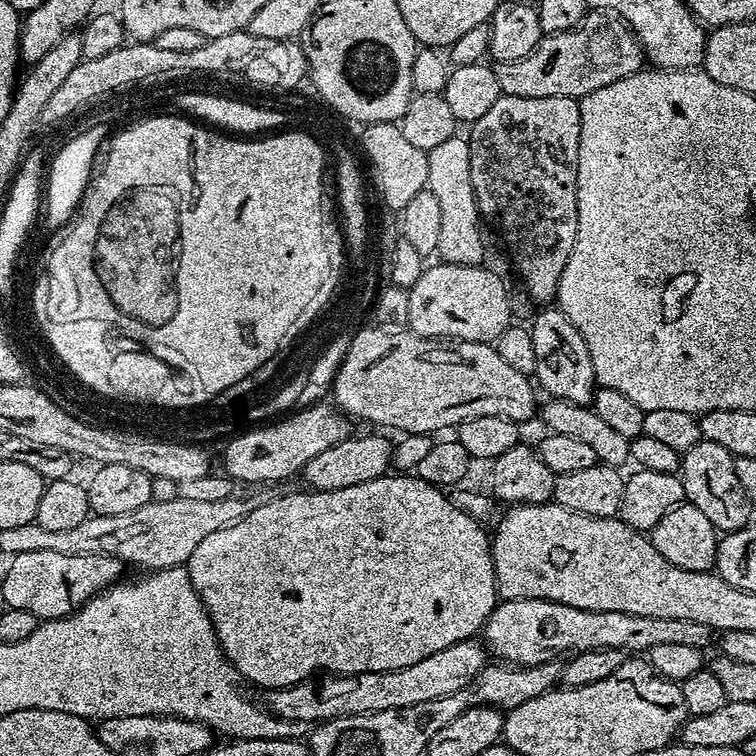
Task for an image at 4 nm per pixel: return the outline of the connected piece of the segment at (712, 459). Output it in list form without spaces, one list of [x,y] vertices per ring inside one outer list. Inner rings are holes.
[[[705,439],[683,453],[681,459],[680,477],[687,503],[701,510],[716,530],[724,534],[747,527],[751,521],[750,514],[754,512],[739,485],[738,476],[734,474],[734,460],[735,457],[724,446]]]

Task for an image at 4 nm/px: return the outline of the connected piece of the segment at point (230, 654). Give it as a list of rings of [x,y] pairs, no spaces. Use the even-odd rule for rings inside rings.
[[[385,474],[377,480],[346,486],[342,490],[303,491],[258,504],[249,516],[242,518],[242,522],[226,530],[218,530],[218,534],[209,534],[194,554],[190,554],[186,565],[190,582],[212,620],[224,657],[249,685],[257,684],[261,690],[267,690],[294,686],[313,674],[323,672],[358,676],[361,672],[402,670],[406,666],[414,666],[414,662],[422,662],[422,658],[430,658],[430,654],[438,654],[438,650],[446,650],[446,646],[473,639],[488,623],[488,616],[498,603],[489,533],[479,520],[458,510],[458,506],[454,506],[441,489],[412,474]]]

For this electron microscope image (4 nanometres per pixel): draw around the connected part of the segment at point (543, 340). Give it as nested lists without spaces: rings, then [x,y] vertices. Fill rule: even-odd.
[[[548,306],[535,313],[530,324],[534,338],[534,355],[538,366],[534,377],[541,389],[545,388],[553,400],[568,400],[571,404],[591,405],[598,387],[594,374],[594,362],[590,362],[590,350],[586,350],[586,342],[582,334],[566,318],[559,307]]]

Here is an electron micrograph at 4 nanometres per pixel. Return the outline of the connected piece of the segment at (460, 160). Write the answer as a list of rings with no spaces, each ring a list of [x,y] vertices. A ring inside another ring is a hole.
[[[460,134],[451,136],[446,138],[446,142],[434,146],[434,150],[430,150],[427,154],[426,191],[434,194],[442,217],[435,255],[445,264],[472,267],[483,265],[484,236],[480,233],[482,221],[478,202],[474,198],[474,182],[470,182],[470,146],[467,139]]]

